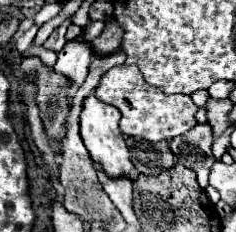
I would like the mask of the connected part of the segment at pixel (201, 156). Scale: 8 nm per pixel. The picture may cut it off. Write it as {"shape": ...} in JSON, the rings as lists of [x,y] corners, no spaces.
{"shape":[[[196,123],[190,133],[170,141],[172,153],[180,163],[190,167],[198,175],[202,189],[208,187],[208,173],[214,165],[212,157],[212,129],[208,123]]]}

